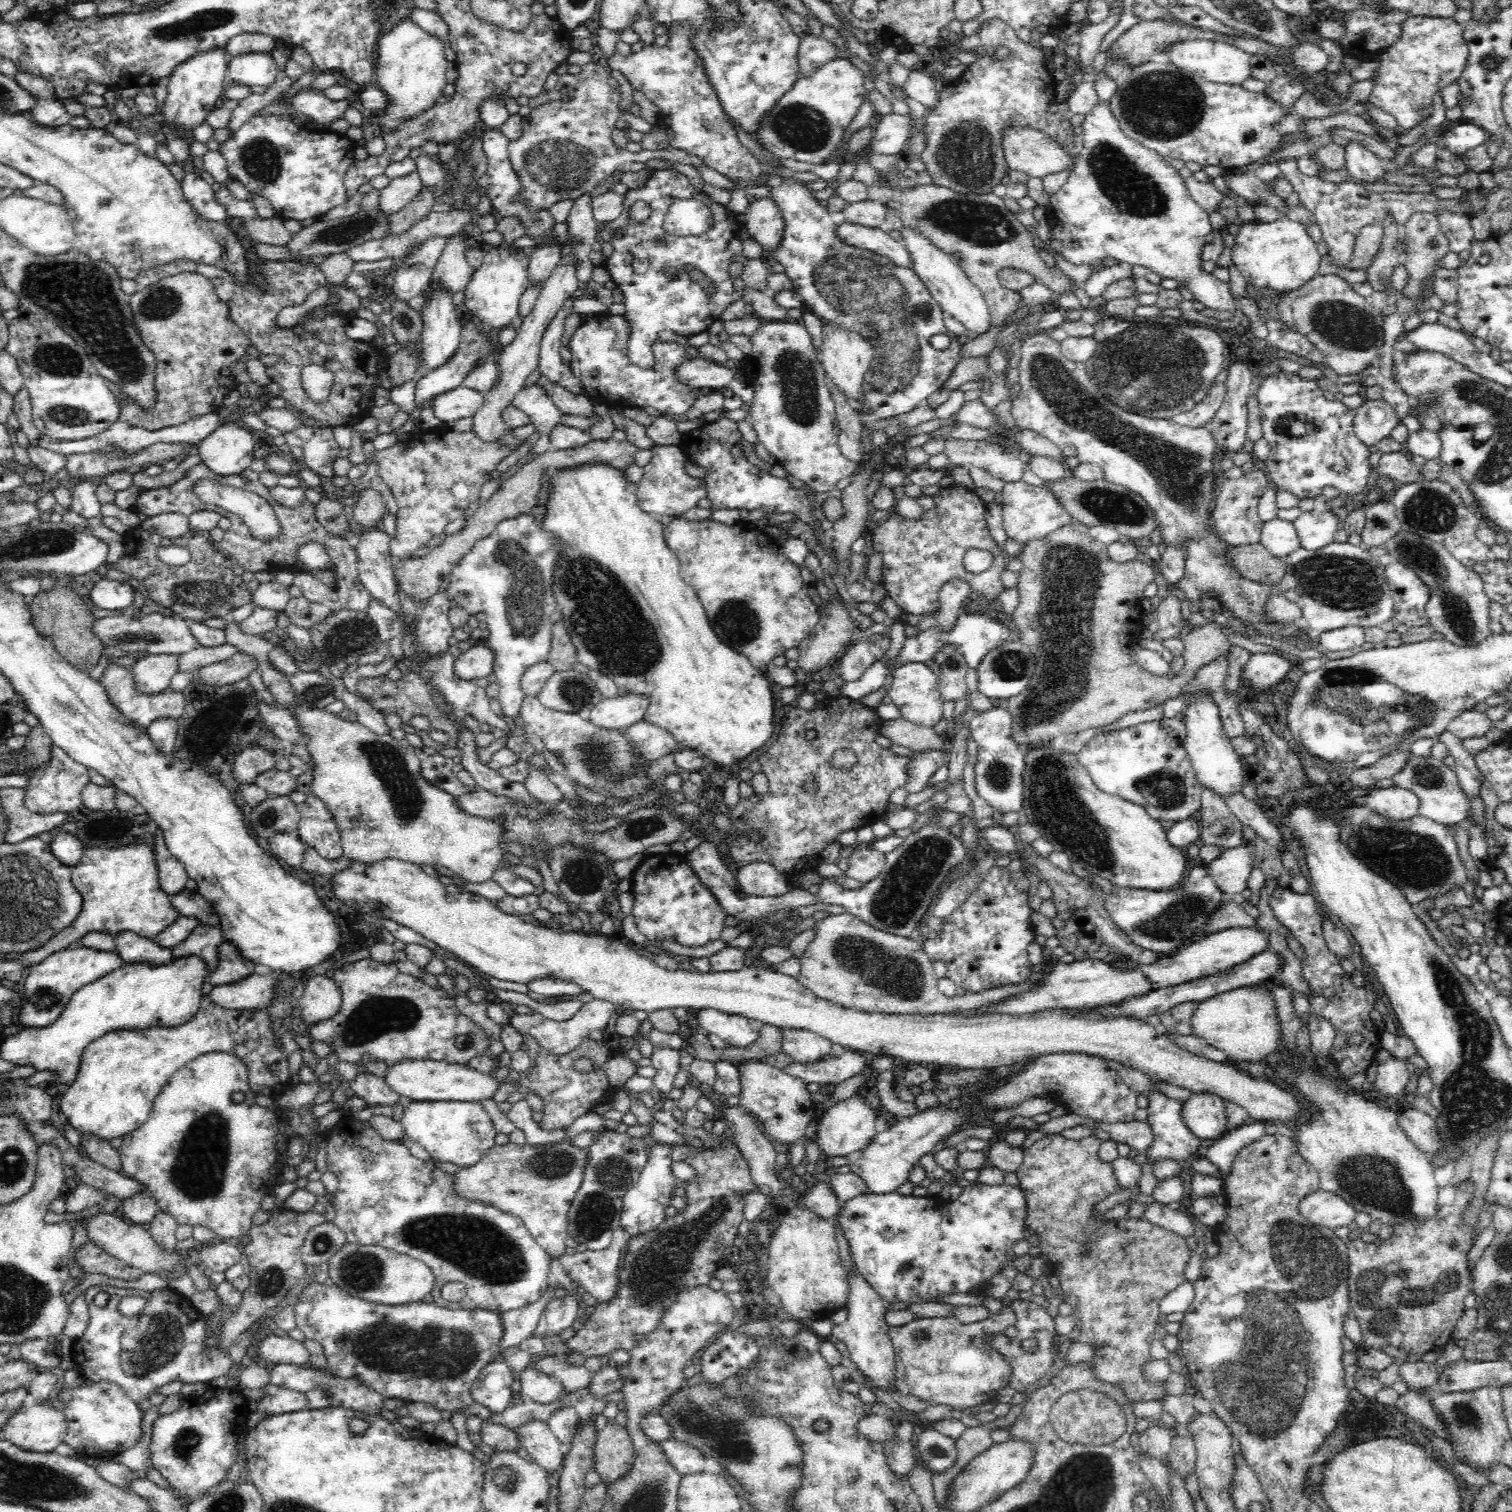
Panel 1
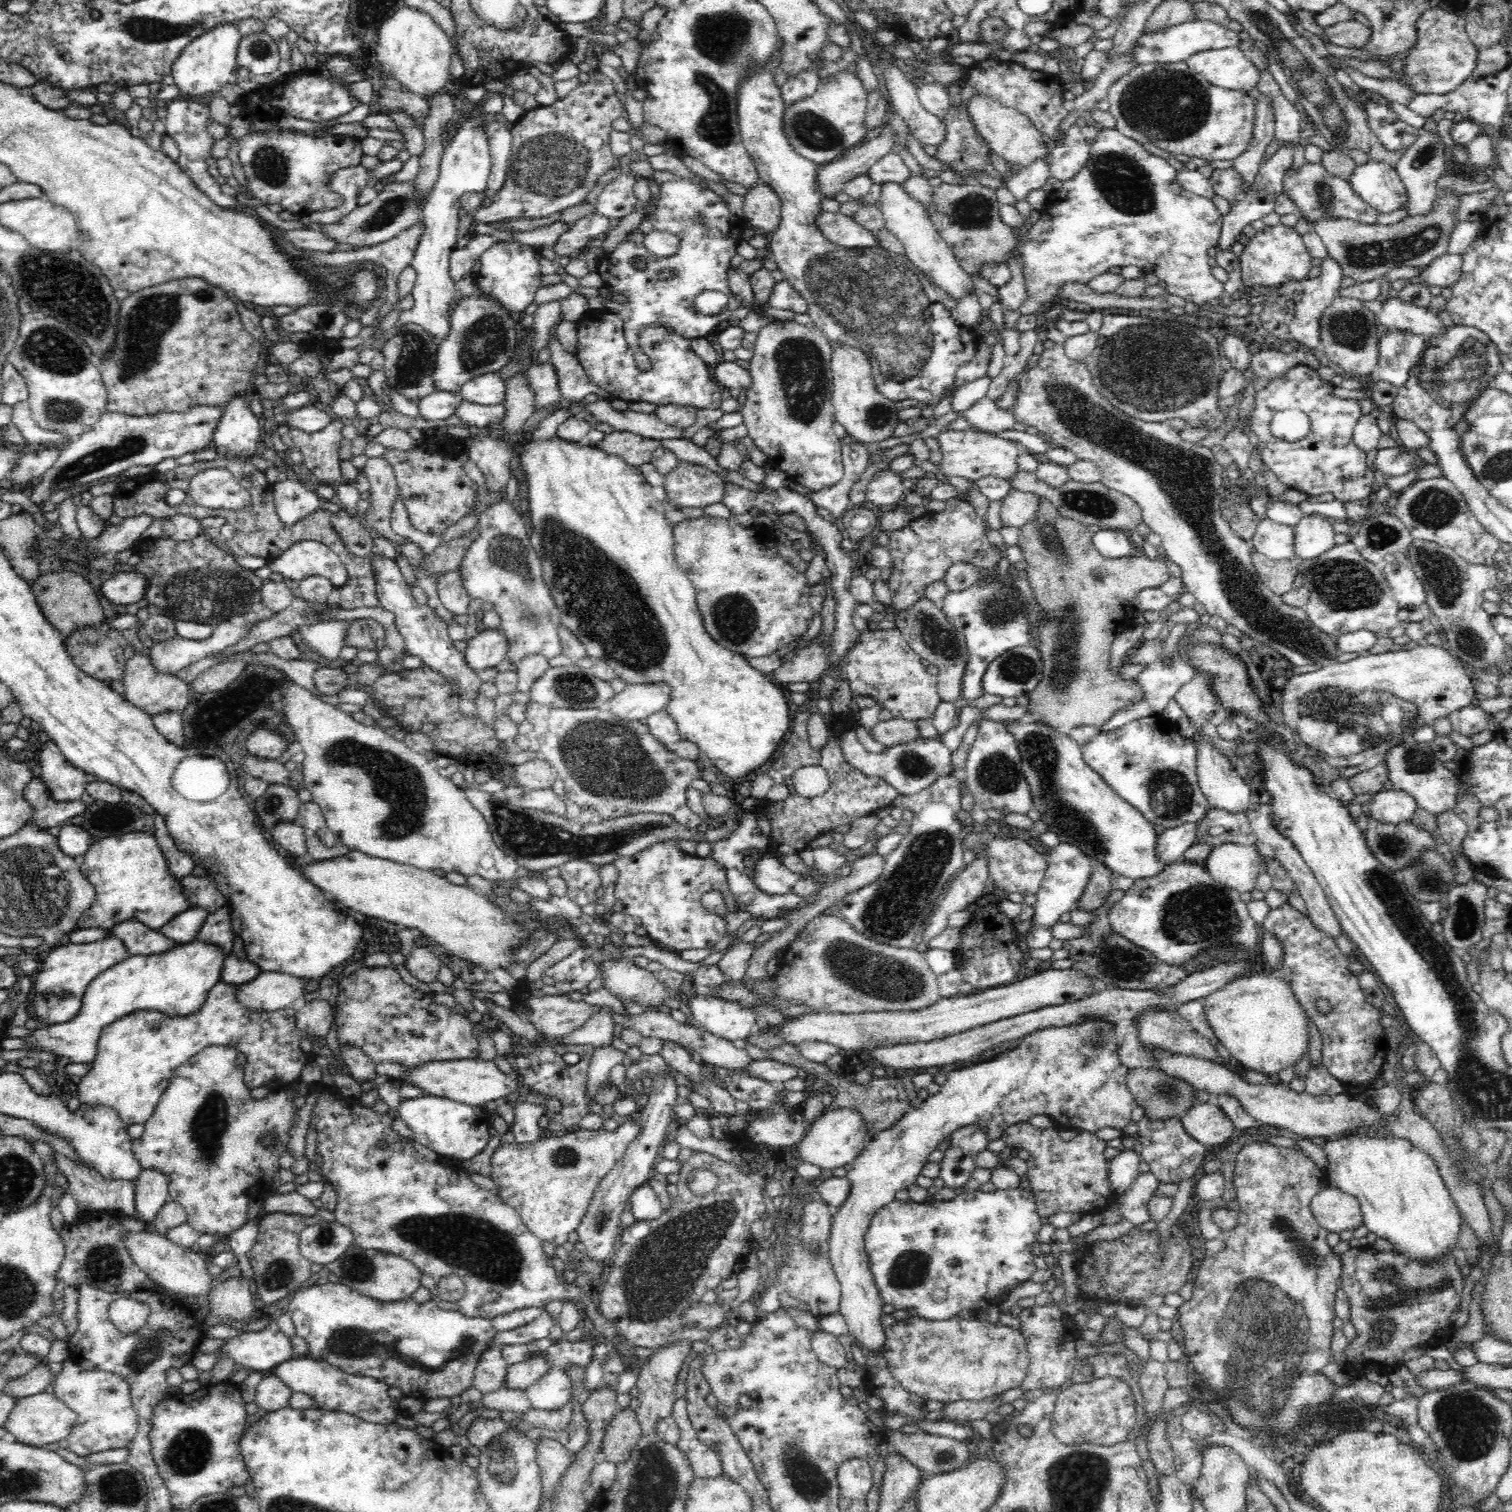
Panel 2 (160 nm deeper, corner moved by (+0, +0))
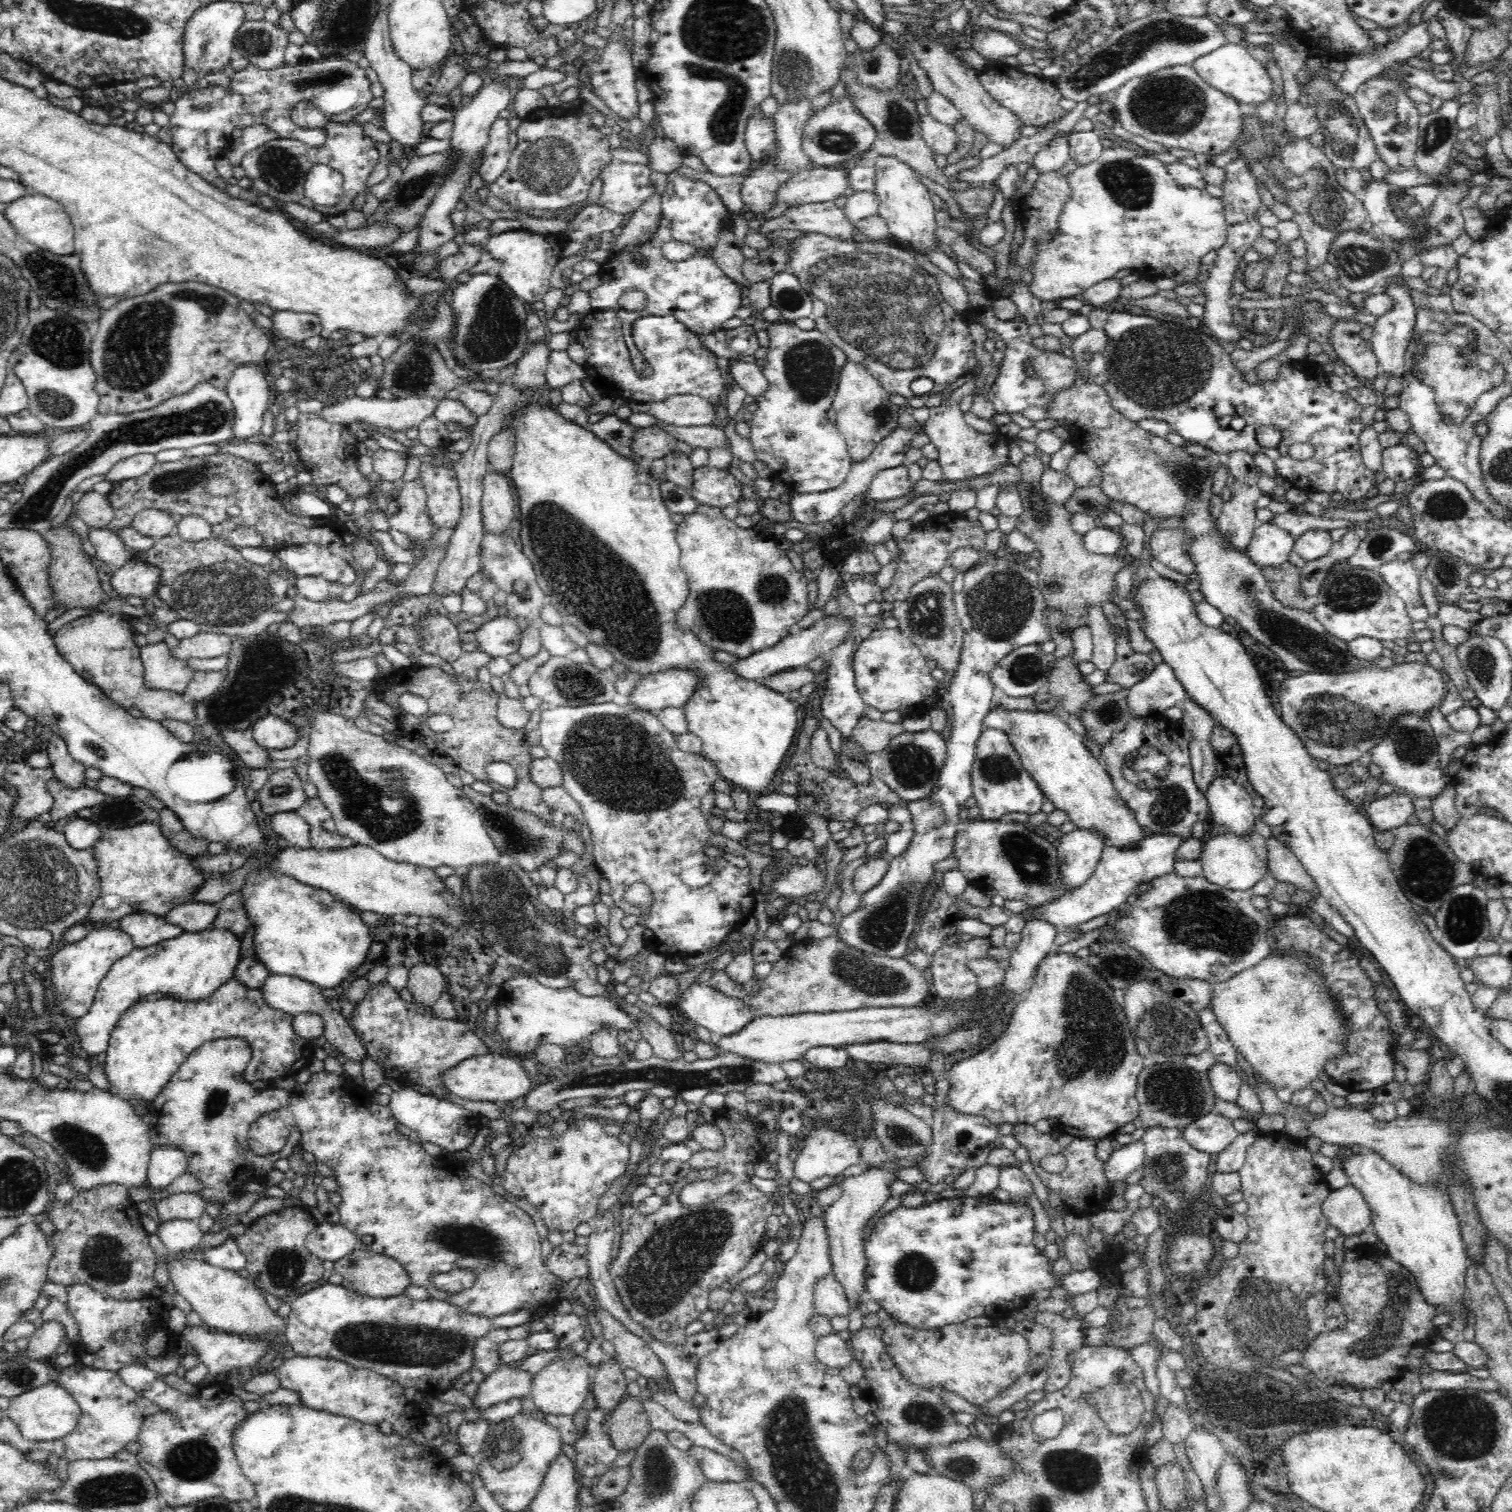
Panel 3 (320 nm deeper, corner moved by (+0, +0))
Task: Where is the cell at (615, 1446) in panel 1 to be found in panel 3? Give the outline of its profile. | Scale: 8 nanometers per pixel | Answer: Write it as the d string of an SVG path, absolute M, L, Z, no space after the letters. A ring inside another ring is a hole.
M629 1395L619 1402L606 1422L609 1425L609 1440L620 1453L636 1449L653 1429L650 1417L642 1405L642 1398L632 1398Z

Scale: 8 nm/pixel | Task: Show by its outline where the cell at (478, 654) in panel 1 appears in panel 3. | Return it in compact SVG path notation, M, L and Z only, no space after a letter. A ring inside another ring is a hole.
M492 612L489 621L478 628L476 636L478 650L490 654L491 658L506 657L519 649L522 630L517 628L512 617Z

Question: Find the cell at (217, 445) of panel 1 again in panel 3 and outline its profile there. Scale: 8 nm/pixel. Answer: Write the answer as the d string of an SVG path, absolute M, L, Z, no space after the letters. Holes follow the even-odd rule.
M268 364L260 366L241 366L228 380L227 394L234 407L232 438L248 441L252 436L261 433L264 413L270 404L270 382L267 376Z

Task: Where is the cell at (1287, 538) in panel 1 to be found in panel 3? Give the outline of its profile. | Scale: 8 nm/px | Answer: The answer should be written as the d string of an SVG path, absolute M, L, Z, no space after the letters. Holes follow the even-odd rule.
M1271 521L1258 523L1246 553L1260 567L1281 566L1288 561L1294 542L1294 536Z

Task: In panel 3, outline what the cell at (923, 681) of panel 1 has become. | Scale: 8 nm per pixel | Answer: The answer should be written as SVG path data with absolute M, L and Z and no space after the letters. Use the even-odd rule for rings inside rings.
M874 627L867 640L852 655L855 685L866 706L880 712L899 710L903 717L928 712L939 705L938 681L932 677L928 659L897 629Z

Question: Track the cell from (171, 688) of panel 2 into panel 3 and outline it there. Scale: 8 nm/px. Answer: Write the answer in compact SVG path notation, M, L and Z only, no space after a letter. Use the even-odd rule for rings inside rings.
M158 642L140 649L140 660L144 668L144 688L156 691L176 693L183 696L188 683L194 676L186 661L176 660L171 656L168 644Z

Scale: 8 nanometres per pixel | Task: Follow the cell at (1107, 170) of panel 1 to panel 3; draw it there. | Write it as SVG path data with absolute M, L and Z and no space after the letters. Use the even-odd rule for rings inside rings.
M1115 143L1115 147L1104 148L1099 158L1088 165L1079 166L1068 176L1069 190L1071 190L1071 196L1064 204L1064 208L1060 210L1060 220L1058 220L1057 230L1051 234L1044 242L1037 241L1035 243L1036 254L1031 256L1028 268L1033 274L1032 281L1028 284L1028 290L1032 293L1032 296L1037 300L1061 300L1063 298L1079 298L1083 293L1083 290L1090 288L1090 286L1097 282L1102 282L1106 278L1114 278L1116 272L1123 268L1128 268L1133 272L1138 272L1144 279L1157 279L1157 278L1172 278L1172 280L1178 283L1188 284L1198 278L1198 274L1204 268L1200 263L1202 257L1208 252L1217 251L1222 248L1222 245L1227 239L1228 216L1225 214L1226 209L1221 198L1216 198L1210 195L1206 189L1197 189L1192 187L1181 187L1167 171L1166 165L1157 160L1156 158L1149 156L1140 156L1138 153L1126 148L1118 147Z

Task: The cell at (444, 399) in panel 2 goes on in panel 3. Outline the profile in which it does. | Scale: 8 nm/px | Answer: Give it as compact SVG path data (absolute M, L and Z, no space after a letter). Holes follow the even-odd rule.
M350 393L346 398L343 398L343 400L333 405L320 403L314 405L314 409L316 410L316 414L319 414L323 420L331 424L350 425L351 423L364 421L364 423L368 423L368 425L371 424L376 427L385 428L386 430L413 434L426 418L434 416L438 402L440 402L440 400L430 397L408 396L408 398L382 400L382 398L376 396L360 398L360 396Z

